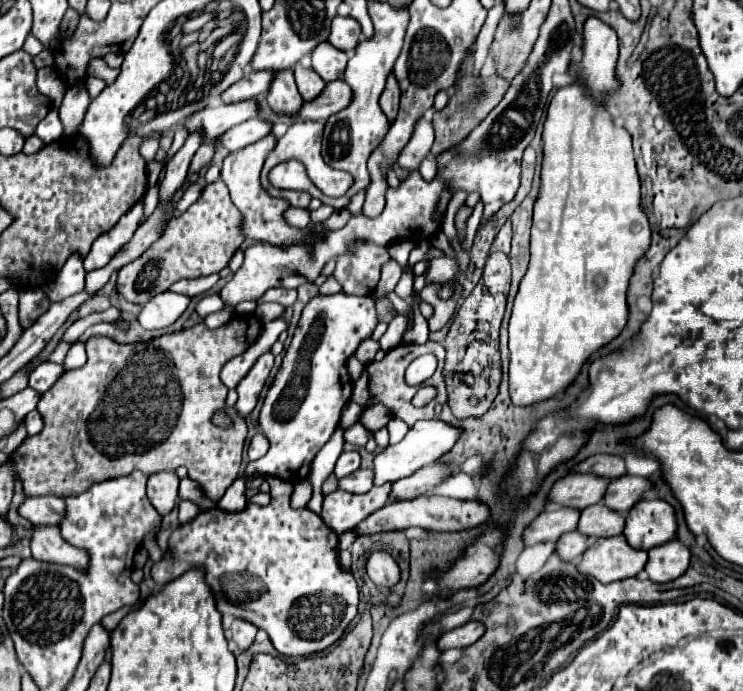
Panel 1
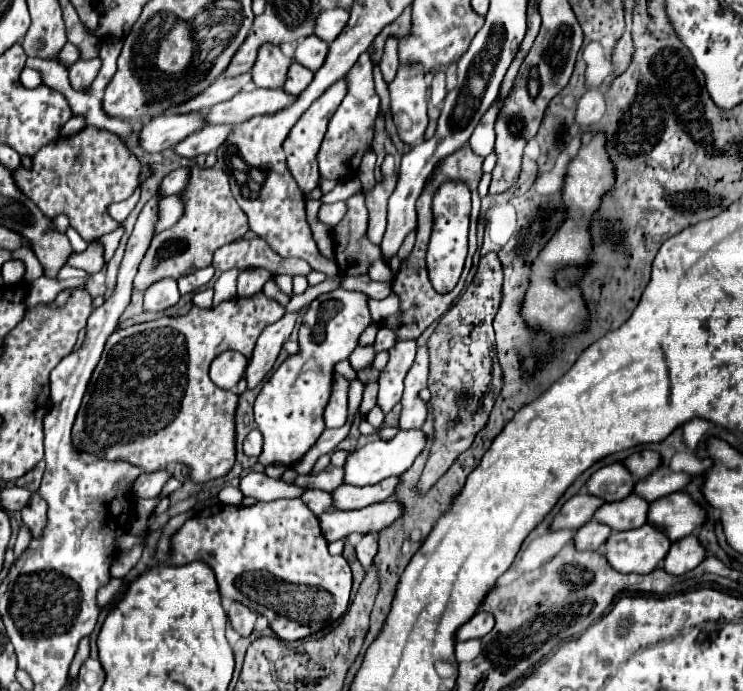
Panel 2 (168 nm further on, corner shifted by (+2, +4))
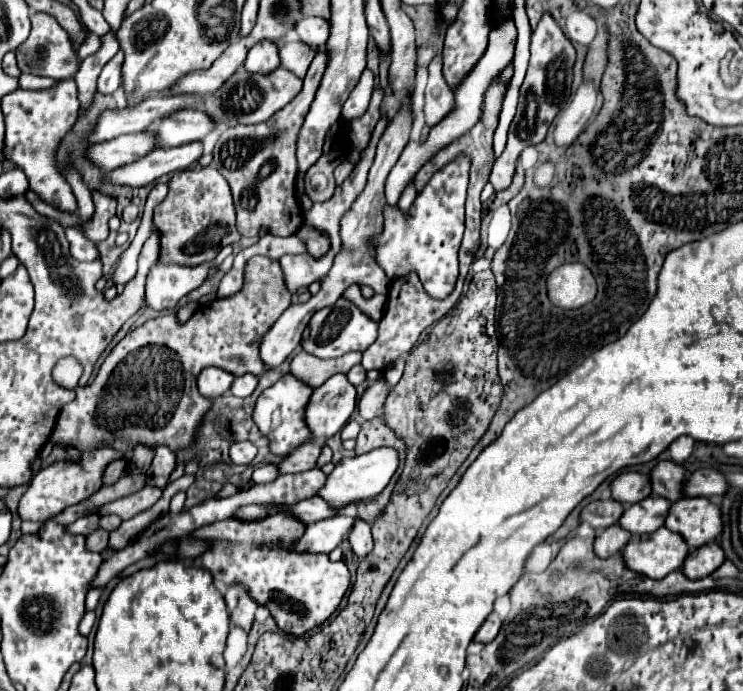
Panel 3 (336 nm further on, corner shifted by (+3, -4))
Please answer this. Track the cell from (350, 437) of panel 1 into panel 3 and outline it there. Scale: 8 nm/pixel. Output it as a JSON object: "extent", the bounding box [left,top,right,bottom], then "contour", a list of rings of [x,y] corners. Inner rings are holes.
{"extent":[278,443,322,475],"contour":[[[302,443],[298,451],[294,449],[294,453],[290,453],[290,457],[284,457],[278,463],[278,473],[280,475],[300,473],[300,471],[308,471],[308,469],[316,467],[320,449],[322,449],[320,443]]]}

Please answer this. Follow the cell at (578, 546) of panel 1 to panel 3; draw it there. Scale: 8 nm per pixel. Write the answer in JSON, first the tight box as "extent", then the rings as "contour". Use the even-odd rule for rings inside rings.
{"extent":[594,525,632,557],"contour":[[[612,525],[596,537],[594,551],[598,557],[610,557],[610,555],[622,551],[624,545],[630,541],[630,537],[632,537],[632,533],[628,533],[626,529],[622,531],[620,525]]]}

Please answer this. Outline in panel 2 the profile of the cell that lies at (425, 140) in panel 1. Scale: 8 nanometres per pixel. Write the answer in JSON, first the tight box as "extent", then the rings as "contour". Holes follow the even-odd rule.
{"extent":[389,65,427,145],"contour":[[[399,65],[397,77],[389,83],[391,113],[397,133],[405,145],[415,145],[423,139],[427,115],[427,85],[419,65]]]}

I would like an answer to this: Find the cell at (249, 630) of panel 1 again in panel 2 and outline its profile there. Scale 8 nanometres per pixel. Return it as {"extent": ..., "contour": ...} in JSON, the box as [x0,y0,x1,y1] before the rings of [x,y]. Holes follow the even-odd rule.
{"extent":[229,603,257,637],"contour":[[[231,603],[231,607],[229,607],[229,621],[231,621],[233,629],[241,637],[249,637],[253,633],[255,619],[257,619],[257,615],[251,609],[247,609],[241,603]]]}

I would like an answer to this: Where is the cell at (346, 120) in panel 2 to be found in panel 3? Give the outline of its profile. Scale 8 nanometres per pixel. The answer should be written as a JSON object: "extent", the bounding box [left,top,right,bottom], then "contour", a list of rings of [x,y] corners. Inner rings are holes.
{"extent":[342,69,374,121],"contour":[[[364,69],[358,85],[350,93],[348,101],[344,103],[344,109],[342,109],[342,119],[344,121],[350,121],[354,117],[360,117],[368,109],[372,87],[374,87],[374,73],[370,69]]]}

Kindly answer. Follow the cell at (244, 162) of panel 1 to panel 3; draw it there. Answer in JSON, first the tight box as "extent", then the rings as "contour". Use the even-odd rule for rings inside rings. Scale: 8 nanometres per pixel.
{"extent":[212,49,328,237],"contour":[[[322,49],[314,57],[298,97],[294,97],[290,105],[274,113],[274,117],[258,125],[234,125],[220,133],[220,139],[214,147],[212,165],[224,175],[224,179],[232,189],[236,215],[238,215],[236,227],[242,237],[258,237],[262,227],[266,227],[268,233],[272,235],[286,237],[286,235],[294,235],[302,225],[302,209],[294,189],[296,175],[298,175],[296,139],[302,121],[308,113],[308,107],[316,95],[316,89],[322,81],[326,59],[328,55]]]}

